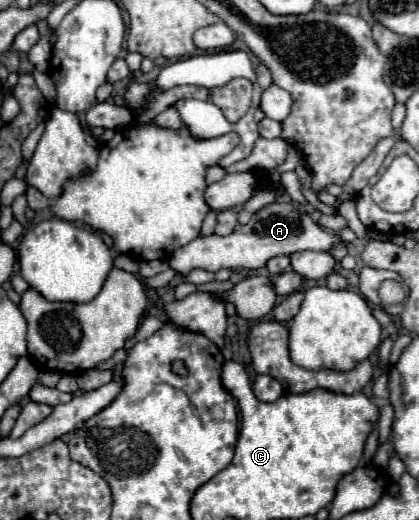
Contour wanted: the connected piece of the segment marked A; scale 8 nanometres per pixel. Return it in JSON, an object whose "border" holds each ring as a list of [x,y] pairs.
{"border":[[[281,202],[281,204],[269,204],[257,214],[251,216],[247,226],[235,228],[227,236],[217,236],[209,234],[203,236],[199,234],[195,240],[191,240],[187,246],[181,246],[173,252],[169,266],[177,274],[189,274],[193,268],[205,268],[211,272],[217,272],[221,268],[247,268],[247,270],[257,270],[267,264],[269,258],[281,256],[281,254],[295,254],[301,250],[313,250],[313,252],[329,252],[337,246],[341,246],[343,240],[339,234],[323,230],[317,222],[313,222],[307,214],[297,210],[293,204]]]}

